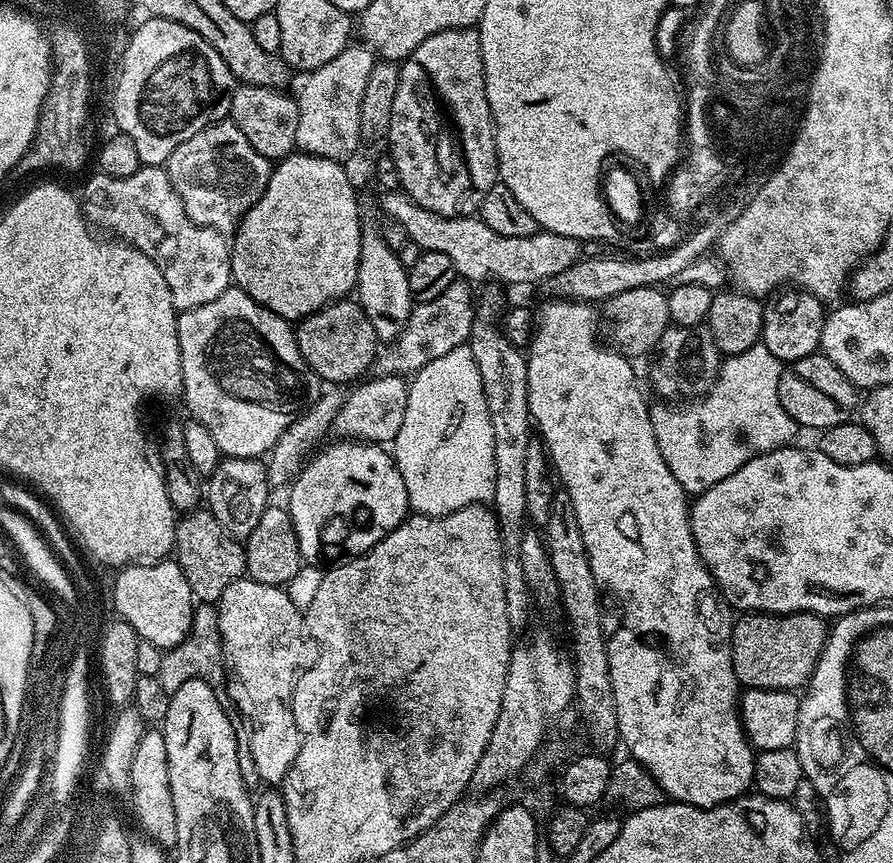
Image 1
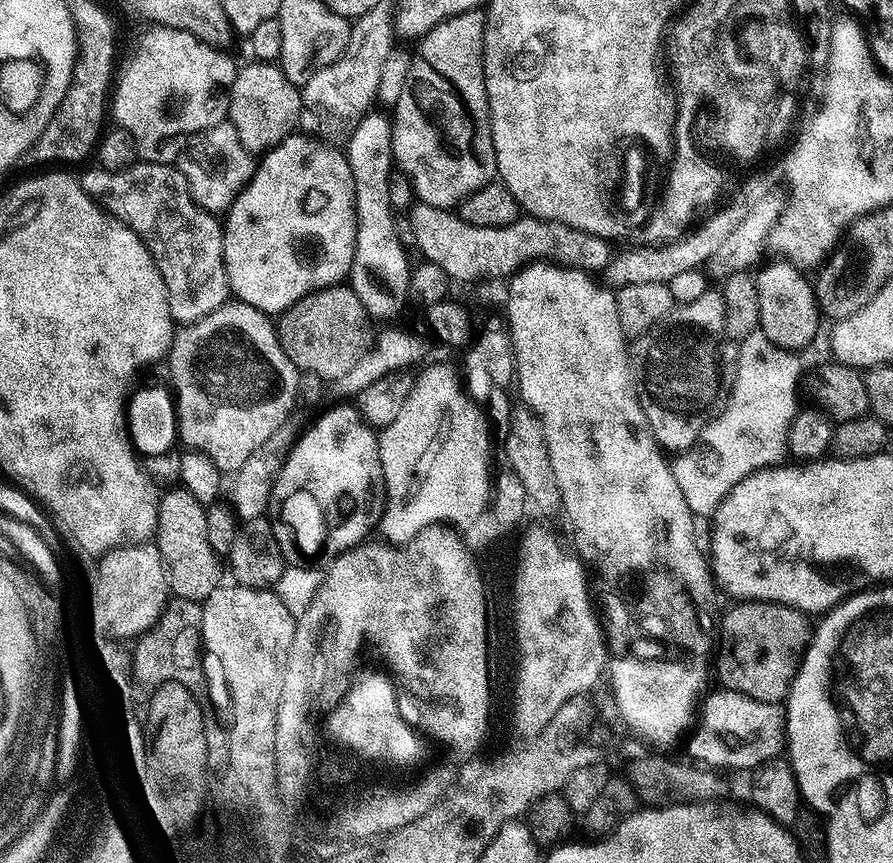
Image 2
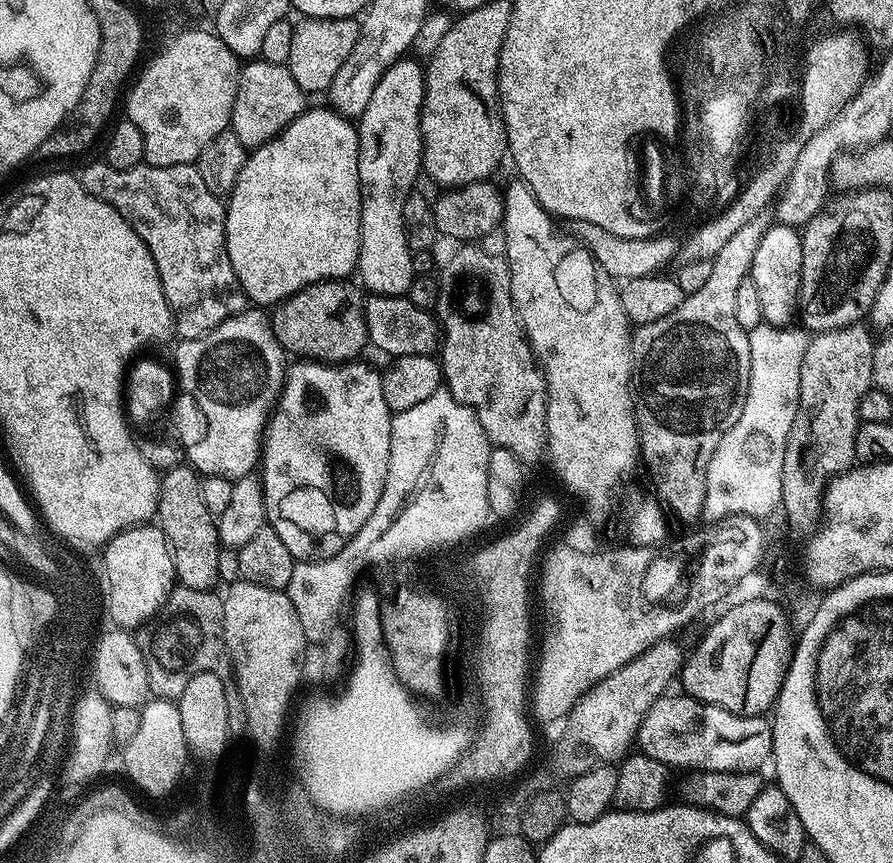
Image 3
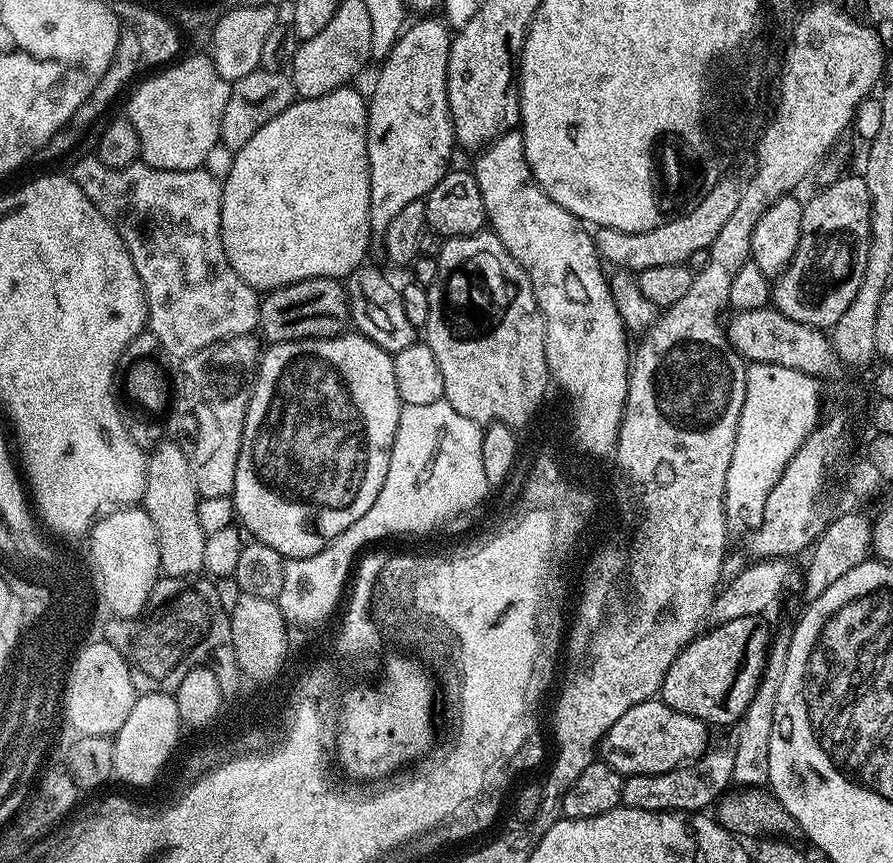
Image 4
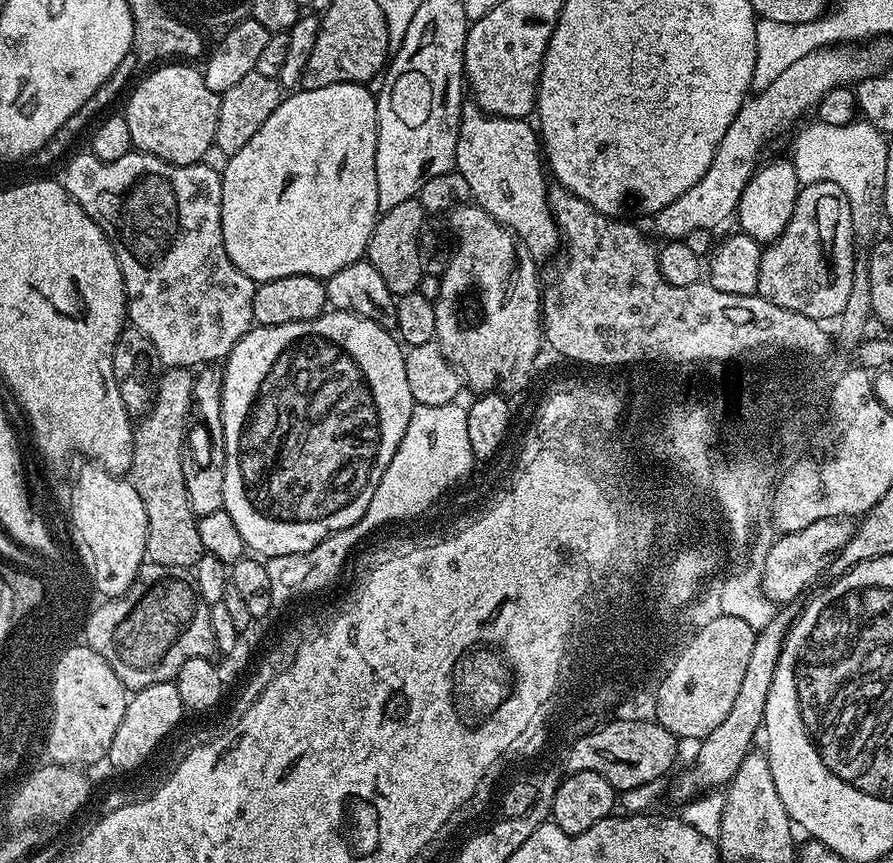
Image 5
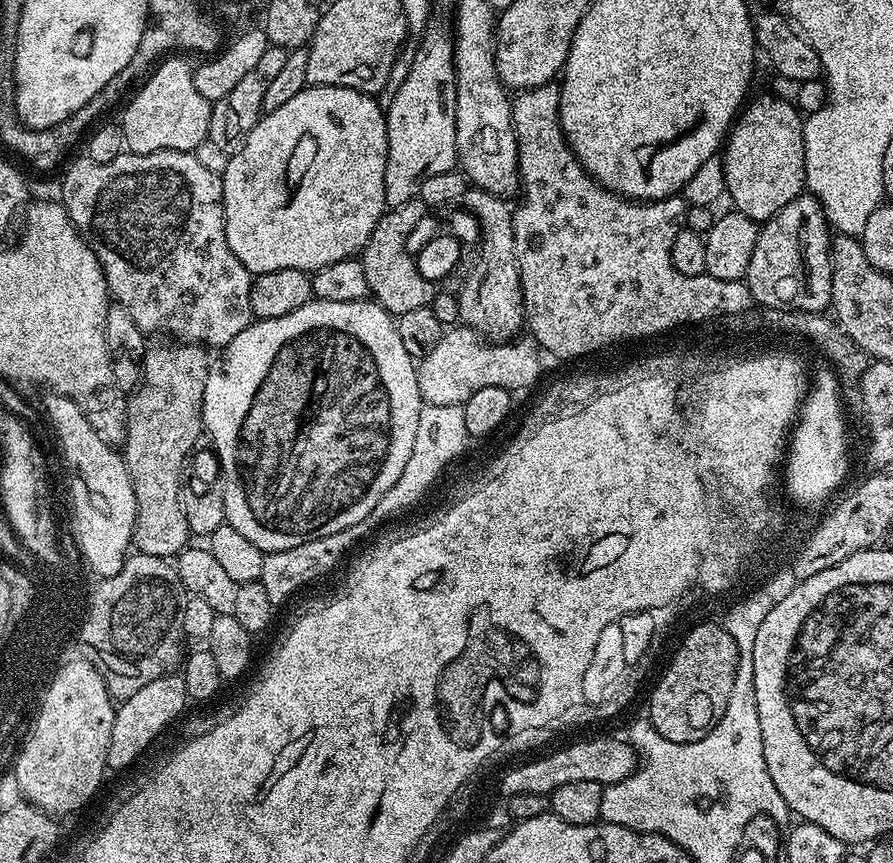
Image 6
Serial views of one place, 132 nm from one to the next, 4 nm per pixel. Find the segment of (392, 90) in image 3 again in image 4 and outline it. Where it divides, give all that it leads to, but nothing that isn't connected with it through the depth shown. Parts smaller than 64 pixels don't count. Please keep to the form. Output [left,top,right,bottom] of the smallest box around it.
[368,18,457,234]

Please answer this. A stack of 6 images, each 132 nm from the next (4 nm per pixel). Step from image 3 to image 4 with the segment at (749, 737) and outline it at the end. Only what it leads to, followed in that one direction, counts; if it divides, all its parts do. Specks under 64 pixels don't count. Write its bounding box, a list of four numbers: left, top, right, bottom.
[598,698,709,776]

